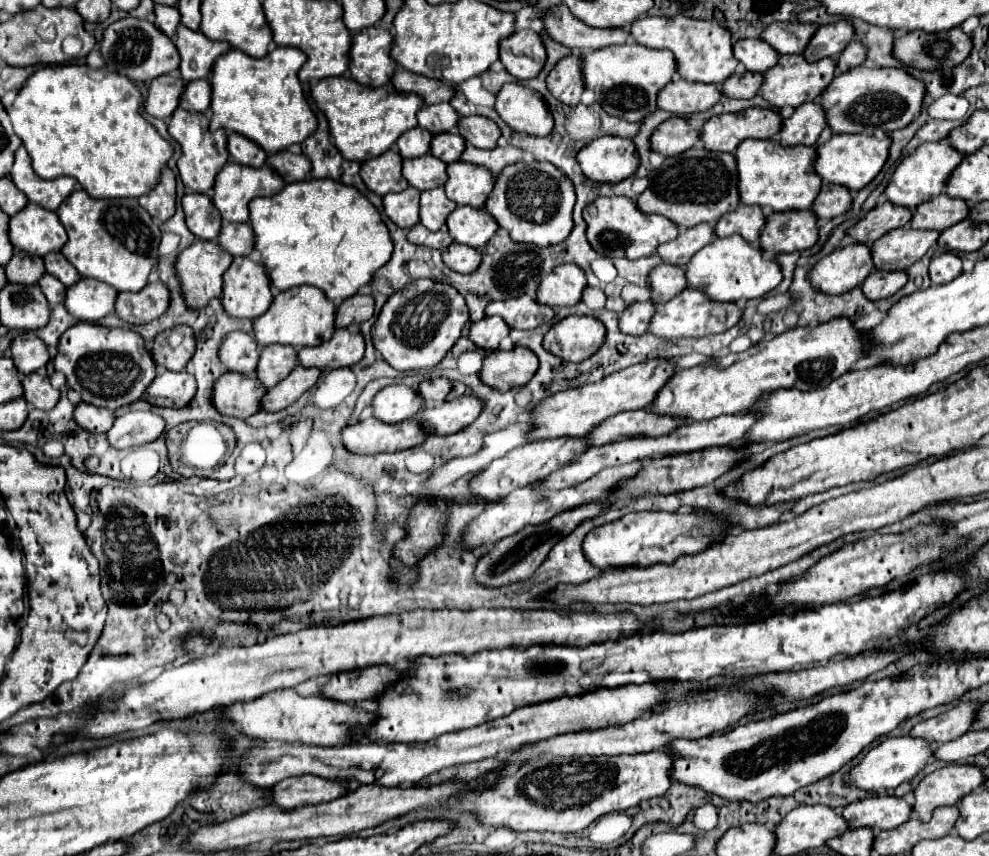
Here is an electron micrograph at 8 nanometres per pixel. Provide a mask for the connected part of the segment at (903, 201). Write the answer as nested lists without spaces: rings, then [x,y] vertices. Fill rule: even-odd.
[[[924,143],[912,155],[900,161],[884,189],[884,195],[894,205],[916,209],[920,203],[930,201],[944,191],[944,181],[948,181],[948,173],[952,173],[952,167],[956,167],[960,161],[962,153],[956,153],[948,143]]]

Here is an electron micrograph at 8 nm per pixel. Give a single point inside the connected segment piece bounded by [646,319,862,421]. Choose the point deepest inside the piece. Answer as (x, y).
(806, 357)

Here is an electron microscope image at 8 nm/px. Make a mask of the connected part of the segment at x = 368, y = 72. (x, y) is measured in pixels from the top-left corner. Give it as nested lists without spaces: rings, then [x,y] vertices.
[[[378,25],[352,35],[348,51],[350,77],[366,87],[386,85],[390,81],[390,73],[394,73],[394,61],[388,57],[390,43],[390,31],[380,29]]]

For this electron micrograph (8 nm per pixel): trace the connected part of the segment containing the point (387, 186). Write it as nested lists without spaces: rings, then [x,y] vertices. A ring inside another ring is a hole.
[[[388,149],[380,157],[364,161],[360,177],[366,187],[380,197],[386,193],[400,193],[408,187],[402,177],[402,159],[396,149]]]

